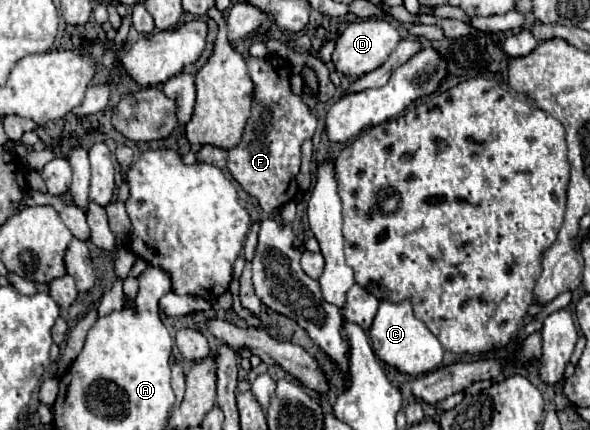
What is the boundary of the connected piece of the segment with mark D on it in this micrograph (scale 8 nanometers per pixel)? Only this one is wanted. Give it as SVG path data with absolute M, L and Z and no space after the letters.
M386 18L358 20L358 22L348 24L348 28L338 38L334 54L332 54L332 62L334 62L336 70L346 76L364 76L364 74L380 68L386 62L386 58L390 56L390 52L398 46L400 40L402 38L400 38L398 30Z

